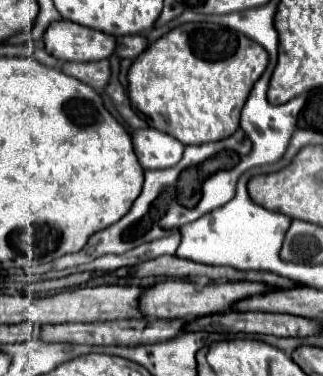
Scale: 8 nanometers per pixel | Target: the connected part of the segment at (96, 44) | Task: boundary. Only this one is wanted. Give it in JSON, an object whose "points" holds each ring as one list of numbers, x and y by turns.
{"points":[[61,19,45,29,43,43,45,51,61,61,99,61,113,53,115,37]]}

